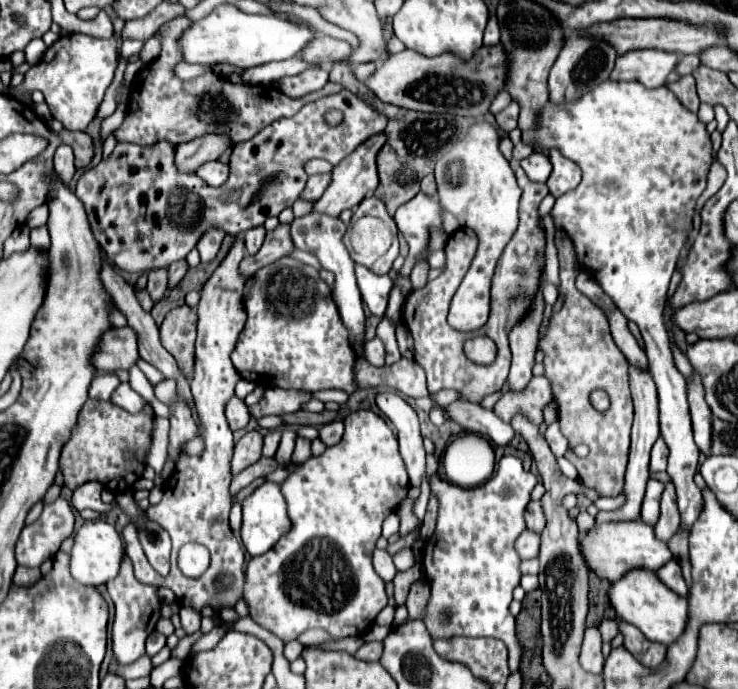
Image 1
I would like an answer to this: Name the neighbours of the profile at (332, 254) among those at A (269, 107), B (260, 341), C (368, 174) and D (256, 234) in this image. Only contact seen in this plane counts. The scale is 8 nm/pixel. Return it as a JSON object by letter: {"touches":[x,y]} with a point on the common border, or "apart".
{"A":"apart","B":{"touches":[340,316]},"C":{"touches":[326,213]},"D":"apart"}

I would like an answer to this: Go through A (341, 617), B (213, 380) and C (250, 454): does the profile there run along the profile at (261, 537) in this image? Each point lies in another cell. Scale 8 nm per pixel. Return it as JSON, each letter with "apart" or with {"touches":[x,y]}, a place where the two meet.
{"A":{"touches":[288,520]},"B":{"touches":[241,543]},"C":"apart"}

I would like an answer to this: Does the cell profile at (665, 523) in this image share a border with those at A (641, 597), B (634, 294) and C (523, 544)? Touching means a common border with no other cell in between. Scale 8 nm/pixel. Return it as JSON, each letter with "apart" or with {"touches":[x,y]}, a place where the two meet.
{"A":"apart","B":{"touches":[676,503]},"C":"apart"}

